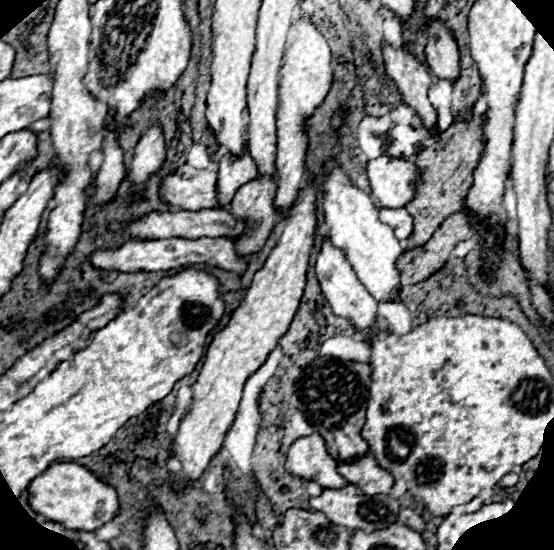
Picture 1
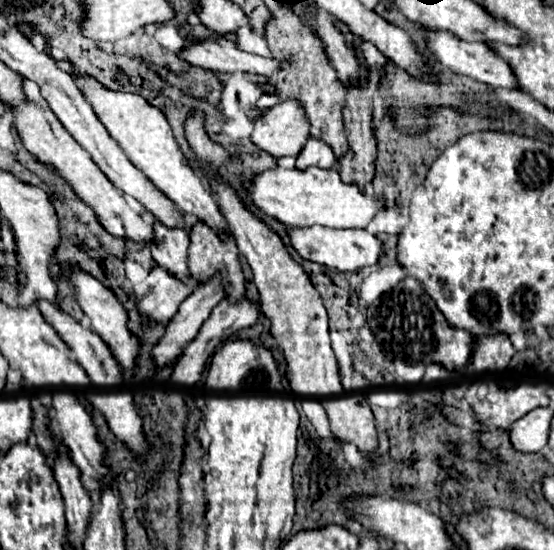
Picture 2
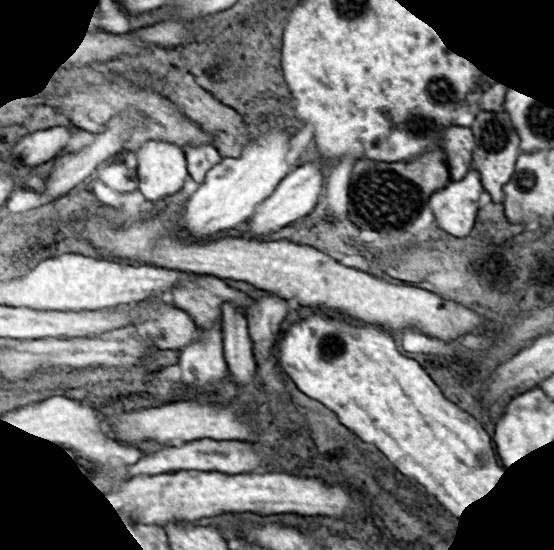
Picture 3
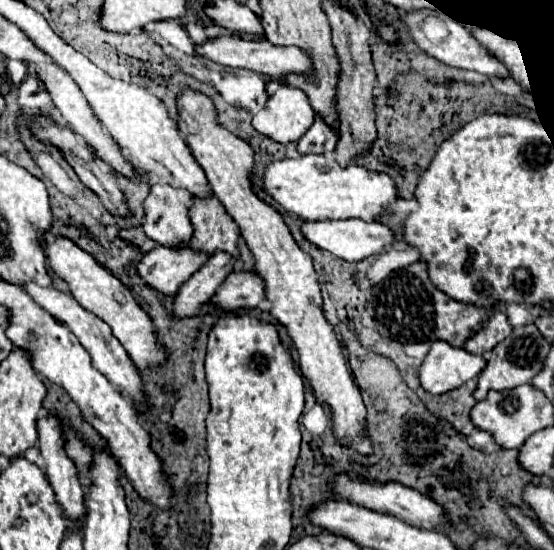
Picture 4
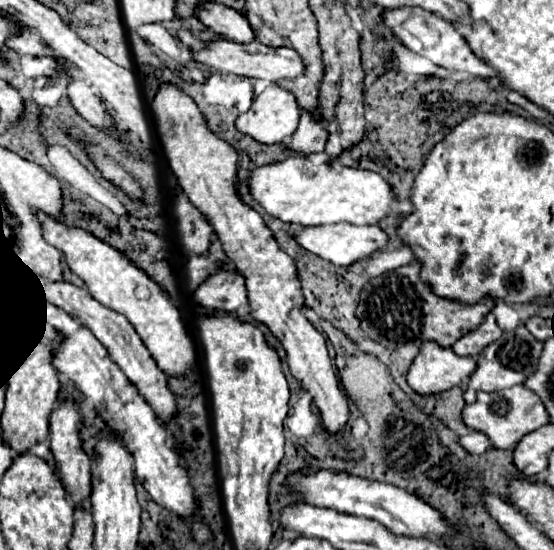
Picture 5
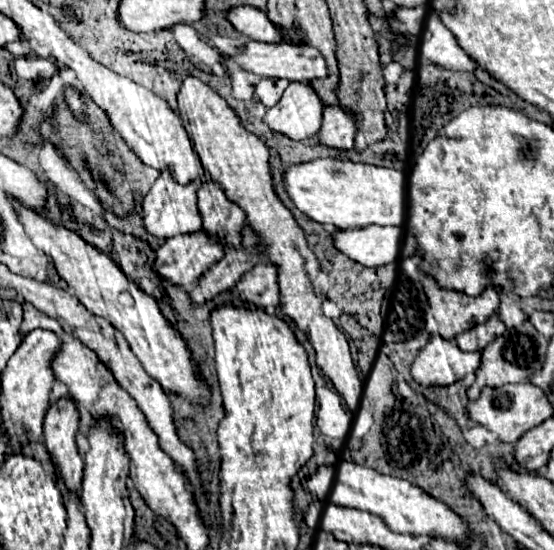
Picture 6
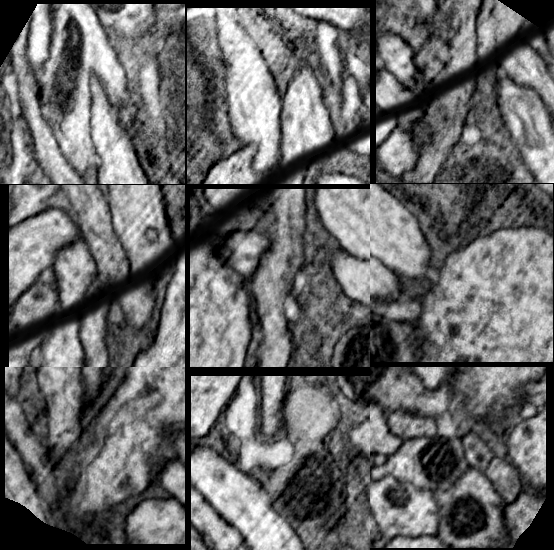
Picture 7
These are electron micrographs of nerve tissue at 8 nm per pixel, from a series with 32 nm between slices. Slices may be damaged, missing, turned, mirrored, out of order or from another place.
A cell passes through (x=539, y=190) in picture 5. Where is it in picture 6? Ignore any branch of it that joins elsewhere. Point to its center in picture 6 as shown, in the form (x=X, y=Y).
(x=491, y=197)

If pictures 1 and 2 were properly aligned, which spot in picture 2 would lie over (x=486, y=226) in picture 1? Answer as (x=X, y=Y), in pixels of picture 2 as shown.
(x=374, y=90)

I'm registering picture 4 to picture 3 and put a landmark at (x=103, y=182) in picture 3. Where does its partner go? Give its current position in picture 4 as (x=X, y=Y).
(x=237, y=82)

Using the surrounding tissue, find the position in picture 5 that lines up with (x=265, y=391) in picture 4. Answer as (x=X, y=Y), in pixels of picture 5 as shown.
(x=248, y=395)

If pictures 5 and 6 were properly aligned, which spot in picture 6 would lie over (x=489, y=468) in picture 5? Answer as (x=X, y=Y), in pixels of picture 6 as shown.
(x=488, y=464)

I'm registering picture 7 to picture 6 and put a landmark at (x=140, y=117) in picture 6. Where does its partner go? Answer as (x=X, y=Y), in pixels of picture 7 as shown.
(x=247, y=86)

